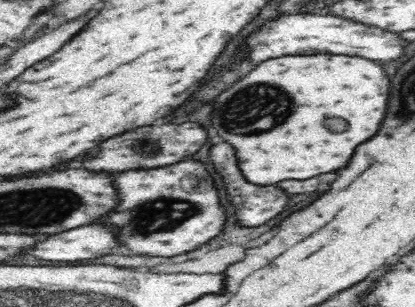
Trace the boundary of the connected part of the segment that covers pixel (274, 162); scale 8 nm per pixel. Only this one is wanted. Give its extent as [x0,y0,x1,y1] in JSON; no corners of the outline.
[209,55,389,185]

